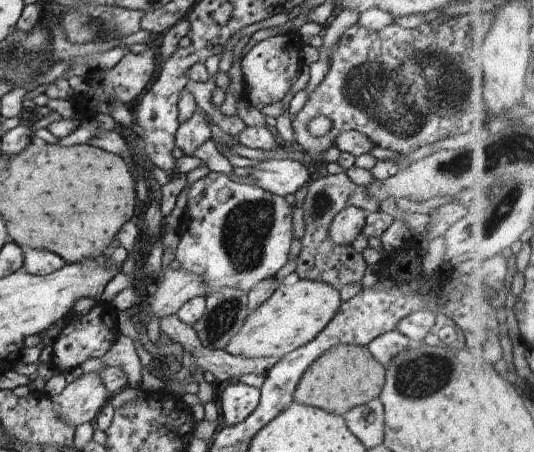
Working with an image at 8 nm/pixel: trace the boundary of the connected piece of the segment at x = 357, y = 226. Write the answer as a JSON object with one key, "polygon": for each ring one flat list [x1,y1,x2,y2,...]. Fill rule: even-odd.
{"polygon":[[347,206,333,219,329,228,330,239,338,245,352,246,352,242,362,234,368,212,356,206]]}

